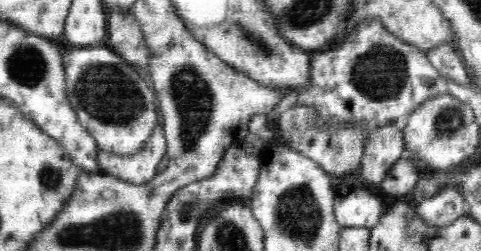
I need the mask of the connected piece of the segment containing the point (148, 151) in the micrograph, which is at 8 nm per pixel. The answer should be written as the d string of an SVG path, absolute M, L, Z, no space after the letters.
M157 124L151 138L145 140L145 146L137 154L113 154L99 149L96 156L98 170L131 184L147 184L158 173L157 166L167 154L166 146L163 127Z

